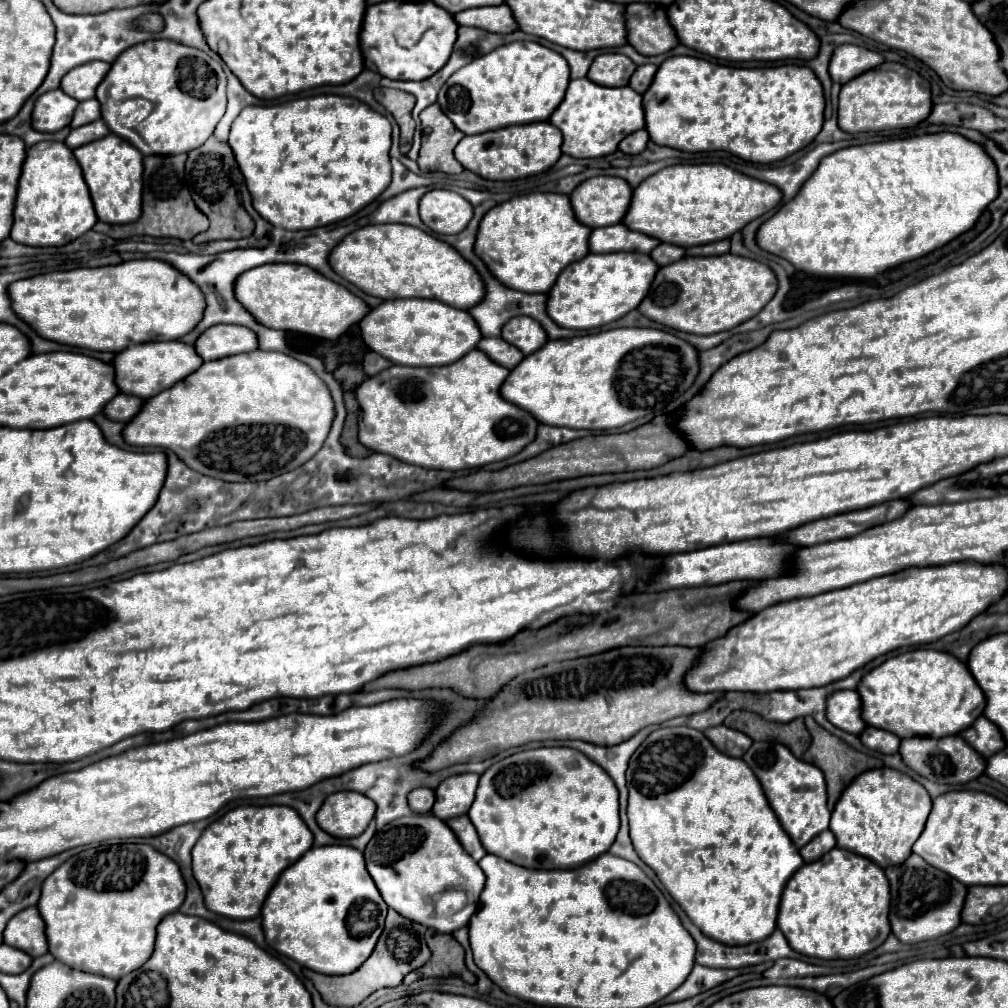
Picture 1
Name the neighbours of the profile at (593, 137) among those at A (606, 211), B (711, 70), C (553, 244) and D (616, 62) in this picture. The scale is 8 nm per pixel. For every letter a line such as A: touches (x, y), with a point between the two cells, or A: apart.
A: apart
B: touches (643, 111)
C: apart
D: touches (605, 85)

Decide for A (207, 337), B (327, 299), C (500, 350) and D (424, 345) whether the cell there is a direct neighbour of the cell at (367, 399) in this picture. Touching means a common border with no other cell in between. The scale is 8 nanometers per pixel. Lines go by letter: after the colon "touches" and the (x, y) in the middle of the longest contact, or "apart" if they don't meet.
A: apart
B: apart
C: touches (492, 359)
D: touches (434, 366)

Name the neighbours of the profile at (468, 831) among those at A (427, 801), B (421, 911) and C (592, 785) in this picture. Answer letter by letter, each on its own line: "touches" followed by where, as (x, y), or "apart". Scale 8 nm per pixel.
A: apart
B: touches (459, 842)
C: touches (477, 833)

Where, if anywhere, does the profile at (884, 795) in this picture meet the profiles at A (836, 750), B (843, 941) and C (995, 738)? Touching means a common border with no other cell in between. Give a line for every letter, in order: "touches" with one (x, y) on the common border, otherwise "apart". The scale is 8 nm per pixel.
A: touches (851, 782)
B: touches (861, 855)
C: apart

